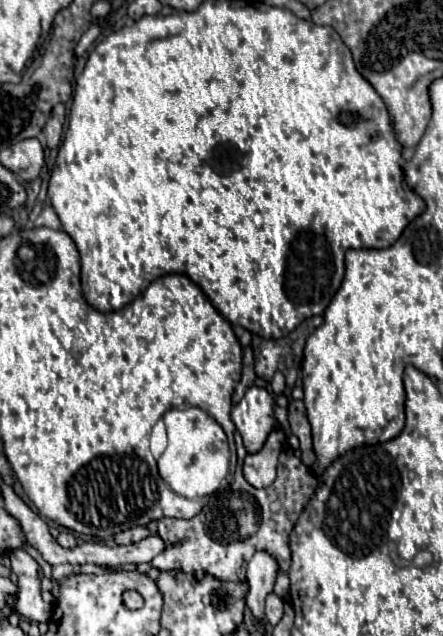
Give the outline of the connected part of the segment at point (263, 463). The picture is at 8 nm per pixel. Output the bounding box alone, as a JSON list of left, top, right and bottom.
[244,425,286,489]

